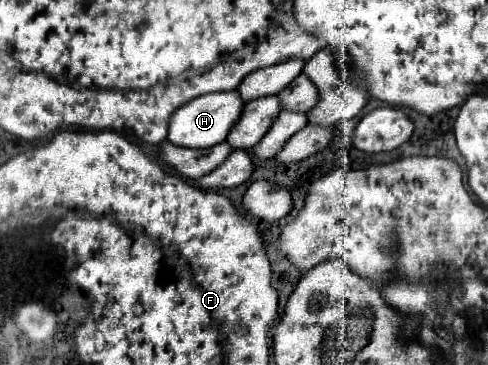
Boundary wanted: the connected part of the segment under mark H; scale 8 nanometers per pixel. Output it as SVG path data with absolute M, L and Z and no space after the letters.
M236 90L232 92L214 92L206 96L198 96L184 106L176 110L176 114L170 116L170 142L184 148L212 148L226 140L226 134L234 126L234 122L240 118L242 112L242 98Z

